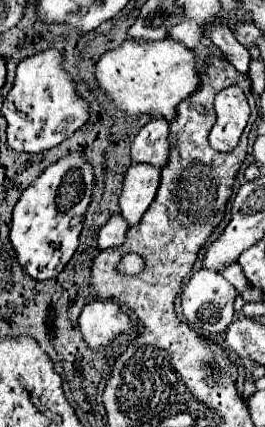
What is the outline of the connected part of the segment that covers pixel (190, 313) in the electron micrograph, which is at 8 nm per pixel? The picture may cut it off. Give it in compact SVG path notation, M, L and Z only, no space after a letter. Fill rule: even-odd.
M202 268L184 286L184 292L182 292L182 316L200 334L220 334L232 322L232 316L234 316L232 302L234 302L236 296L238 296L238 292L234 290L234 286L228 280L224 280L222 274L214 274L210 270Z

